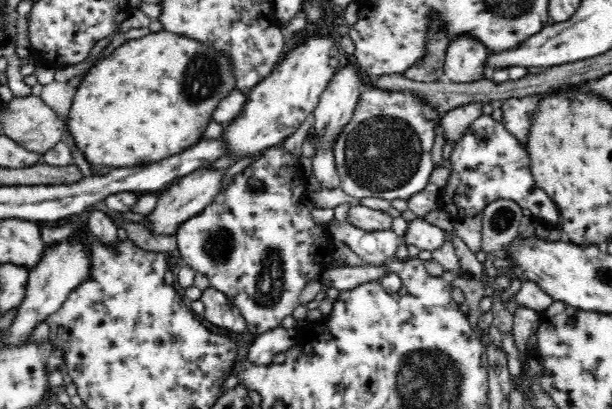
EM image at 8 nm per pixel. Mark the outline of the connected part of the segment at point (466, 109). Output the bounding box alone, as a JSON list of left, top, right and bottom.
[440,101,486,150]

